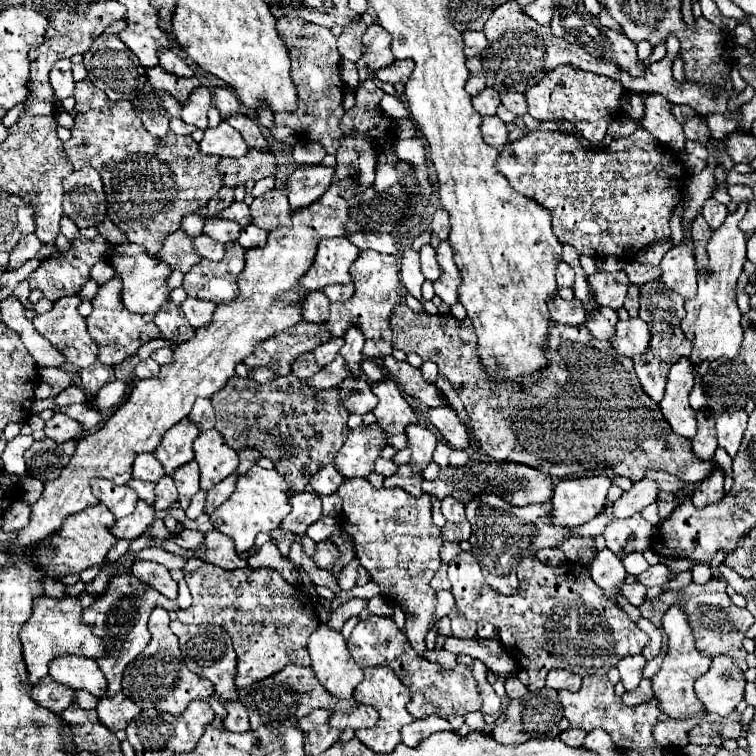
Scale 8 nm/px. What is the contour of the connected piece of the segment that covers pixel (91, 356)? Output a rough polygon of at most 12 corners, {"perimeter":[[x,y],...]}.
{"perimeter":[[66,296],[34,328],[66,356],[64,370],[78,372],[98,356],[80,298]]}

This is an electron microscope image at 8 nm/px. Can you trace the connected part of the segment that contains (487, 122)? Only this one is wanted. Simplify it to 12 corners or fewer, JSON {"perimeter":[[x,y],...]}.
{"perimeter":[[482,118],[482,136],[498,152],[508,144],[506,124]]}

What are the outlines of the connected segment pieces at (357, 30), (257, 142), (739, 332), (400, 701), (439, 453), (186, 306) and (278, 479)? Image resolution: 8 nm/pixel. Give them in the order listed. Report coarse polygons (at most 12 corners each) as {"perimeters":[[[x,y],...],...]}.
{"perimeters":[[[360,20],[344,28],[338,38],[342,60],[358,62],[362,34],[368,26]],[[226,116],[250,148],[268,152],[268,142],[250,116]],[[740,202],[708,240],[708,274],[686,302],[690,362],[736,358],[736,280],[746,262]],[[388,666],[366,668],[354,698],[380,720],[356,738],[374,752],[400,744],[412,692]],[[438,442],[434,462],[448,466],[450,448],[446,442]],[[186,298],[182,310],[194,328],[208,326],[216,304]],[[252,466],[210,514],[236,552],[280,528],[288,484]]]}

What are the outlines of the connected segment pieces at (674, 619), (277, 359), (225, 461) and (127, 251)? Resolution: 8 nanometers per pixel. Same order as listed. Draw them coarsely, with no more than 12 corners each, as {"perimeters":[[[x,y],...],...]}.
{"perimeters":[[[682,604],[662,614],[668,652],[652,678],[670,718],[702,712],[694,680],[712,660],[696,650]],[[300,322],[260,342],[244,364],[280,376],[328,342],[324,324]],[[218,430],[194,440],[200,488],[208,490],[238,468],[238,452]],[[138,244],[112,246],[130,312],[156,314],[170,300],[172,268]]]}

